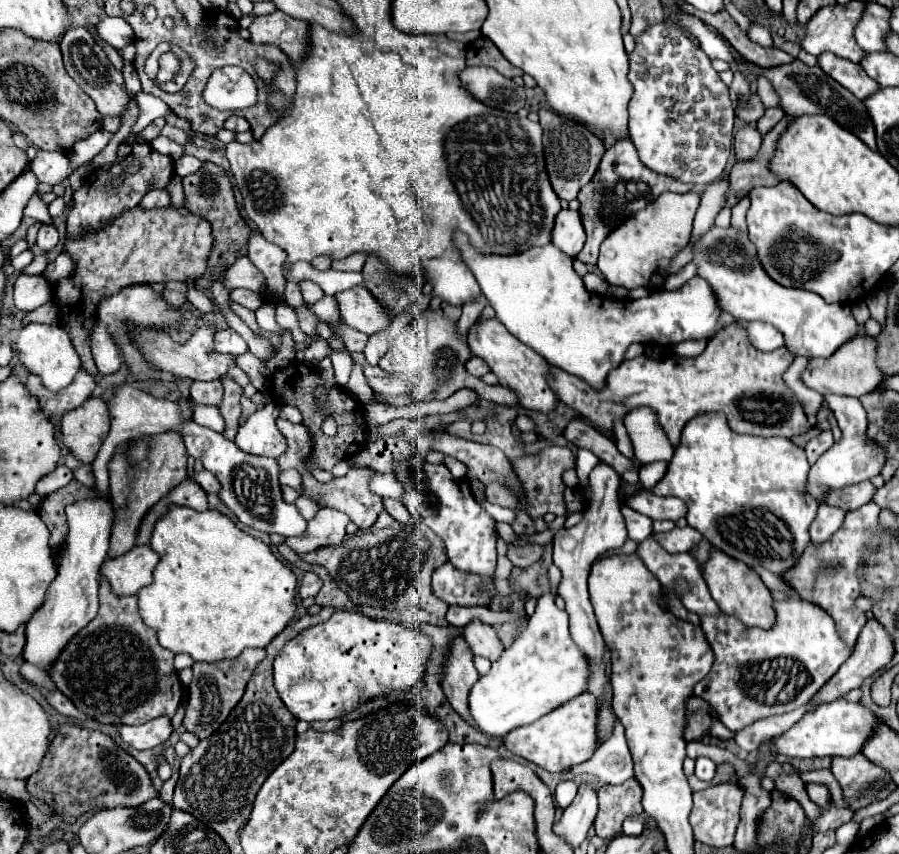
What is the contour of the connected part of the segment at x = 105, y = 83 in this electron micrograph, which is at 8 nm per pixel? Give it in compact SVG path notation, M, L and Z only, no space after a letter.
M84 27L68 29L66 35L60 41L60 49L62 49L62 55L64 55L64 67L66 67L68 75L82 87L82 91L88 97L92 97L92 101L96 103L98 111L102 115L122 115L122 111L126 109L126 103L130 101L130 97L128 97L128 93L124 89L122 73L118 73L114 69L114 65L110 63L108 55L92 39L92 35Z

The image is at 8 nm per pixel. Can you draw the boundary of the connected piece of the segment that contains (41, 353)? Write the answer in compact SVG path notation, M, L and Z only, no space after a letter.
M28 323L22 333L16 339L16 351L20 355L22 365L30 371L42 377L42 383L50 391L60 391L62 387L70 385L80 369L80 357L74 351L74 345L66 331L58 325L46 325L46 323Z

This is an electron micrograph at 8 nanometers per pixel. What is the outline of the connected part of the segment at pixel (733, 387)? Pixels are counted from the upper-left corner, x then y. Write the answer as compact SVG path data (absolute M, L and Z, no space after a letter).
M738 325L738 327L726 327L726 331L722 331L722 335L714 335L714 339L708 341L706 349L698 357L680 357L680 355L672 353L672 355L658 359L658 361L652 357L646 357L646 355L638 355L630 361L622 361L616 369L612 369L608 373L606 383L600 389L594 389L584 379L574 377L554 365L550 365L550 373L548 373L546 381L548 381L550 389L556 393L560 403L572 407L584 419L590 419L594 429L598 429L600 433L604 433L604 431L612 433L616 419L624 419L630 411L634 411L638 407L650 407L658 417L658 425L664 429L672 447L676 449L680 443L680 433L688 421L692 421L698 415L718 413L718 411L726 415L730 429L736 433L756 435L756 437L788 437L788 439L794 435L800 435L800 433L806 433L810 429L806 415L804 415L800 403L798 401L794 403L792 391L782 383L782 373L786 371L786 367L792 361L794 361L794 357L790 355L790 351L786 351L786 347L774 349L770 353L750 347L744 327Z

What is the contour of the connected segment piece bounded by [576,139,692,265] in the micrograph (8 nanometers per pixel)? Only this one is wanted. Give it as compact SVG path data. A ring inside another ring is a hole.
M620 139L612 149L608 149L604 153L596 175L578 193L578 201L580 201L580 211L578 213L580 213L580 219L582 219L582 225L584 225L584 231L586 231L588 239L586 239L586 245L578 253L576 259L580 259L586 265L596 265L598 249L600 249L602 241L616 227L620 227L630 215L634 215L636 211L650 205L654 201L654 197L658 199L666 191L688 193L688 191L692 191L692 187L686 185L686 183L678 183L676 179L670 179L670 177L664 177L664 175L658 175L658 173L650 171L638 159L632 141L630 139Z

